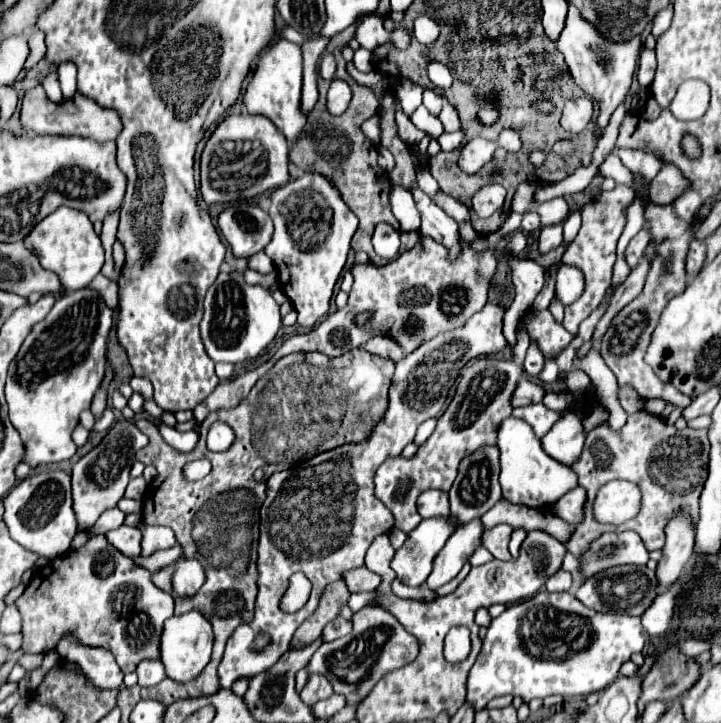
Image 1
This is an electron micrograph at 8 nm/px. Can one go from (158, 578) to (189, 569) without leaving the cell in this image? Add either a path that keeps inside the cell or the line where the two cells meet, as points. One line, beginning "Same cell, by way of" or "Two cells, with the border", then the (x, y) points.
Two cells, with the border (175, 563), (175, 574), (173, 575), (173, 589), (176, 596)

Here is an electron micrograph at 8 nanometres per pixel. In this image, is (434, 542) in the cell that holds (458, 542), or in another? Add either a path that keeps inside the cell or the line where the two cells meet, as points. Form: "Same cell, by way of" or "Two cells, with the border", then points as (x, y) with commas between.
Two cells, with the border (426, 583), (433, 570), (434, 558), (442, 551), (448, 538), (455, 532), (455, 529)

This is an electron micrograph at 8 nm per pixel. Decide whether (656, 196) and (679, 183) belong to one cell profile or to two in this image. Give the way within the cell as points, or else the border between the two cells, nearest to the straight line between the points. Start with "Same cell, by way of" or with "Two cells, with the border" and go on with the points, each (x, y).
Same cell, by way of (669, 192)

